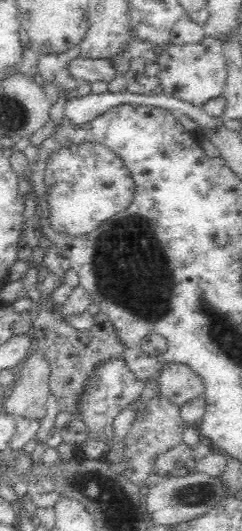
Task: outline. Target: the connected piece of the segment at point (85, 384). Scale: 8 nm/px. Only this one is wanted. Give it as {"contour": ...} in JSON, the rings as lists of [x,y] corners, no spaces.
{"contour":[[[43,305],[38,318],[34,320],[31,337],[36,346],[46,353],[48,363],[52,367],[49,381],[49,390],[56,397],[59,410],[64,414],[70,414],[70,420],[63,425],[63,441],[77,444],[88,438],[88,423],[82,415],[82,397],[96,383],[98,366],[102,366],[106,360],[120,360],[124,358],[124,341],[120,339],[118,331],[106,312],[95,315],[94,327],[90,330],[80,330],[67,324],[49,305]]]}

